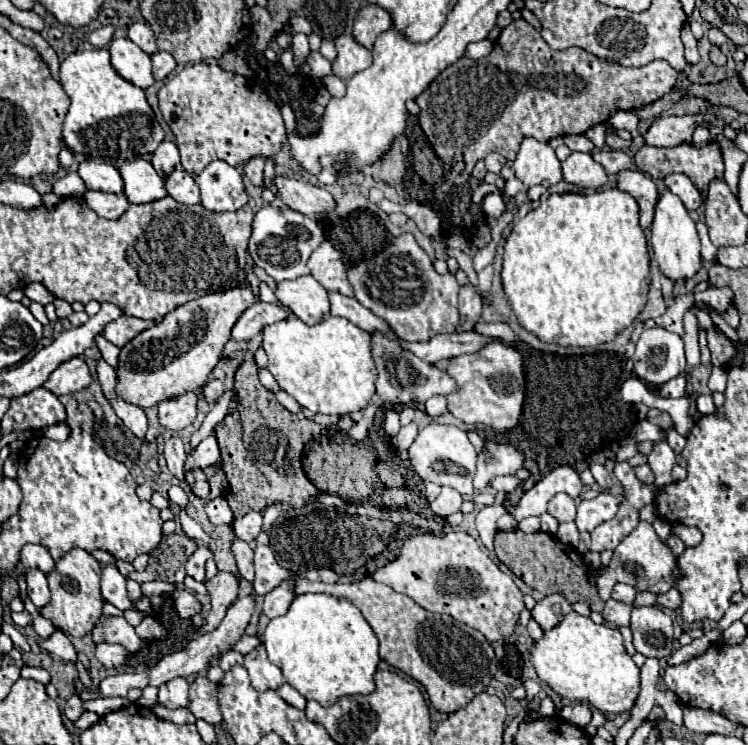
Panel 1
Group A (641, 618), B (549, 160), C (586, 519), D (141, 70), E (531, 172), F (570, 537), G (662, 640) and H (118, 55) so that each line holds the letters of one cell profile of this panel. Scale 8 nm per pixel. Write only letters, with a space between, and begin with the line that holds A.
A G
B E
C
D H
F

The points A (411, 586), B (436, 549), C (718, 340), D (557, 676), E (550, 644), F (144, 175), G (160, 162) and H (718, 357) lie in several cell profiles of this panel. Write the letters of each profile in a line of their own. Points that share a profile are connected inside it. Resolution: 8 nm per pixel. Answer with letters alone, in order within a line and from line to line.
A B
C H
D E
F
G

